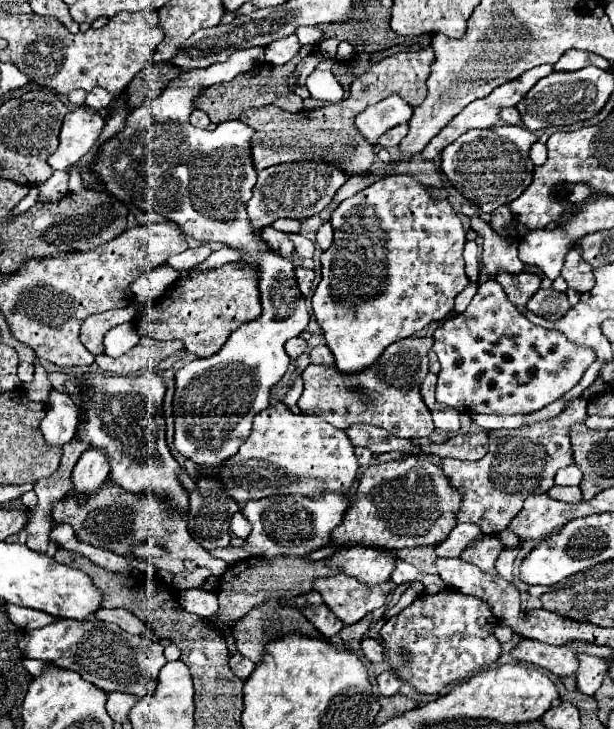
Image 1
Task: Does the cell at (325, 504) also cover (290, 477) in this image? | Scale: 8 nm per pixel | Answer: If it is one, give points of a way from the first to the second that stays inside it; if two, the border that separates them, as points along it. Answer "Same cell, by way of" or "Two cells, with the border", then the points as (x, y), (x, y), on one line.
Two cells, with the border (244, 506), (248, 501), (289, 494), (303, 495), (307, 498), (318, 498), (327, 492), (333, 492), (333, 494), (342, 494), (344, 497), (348, 497)

